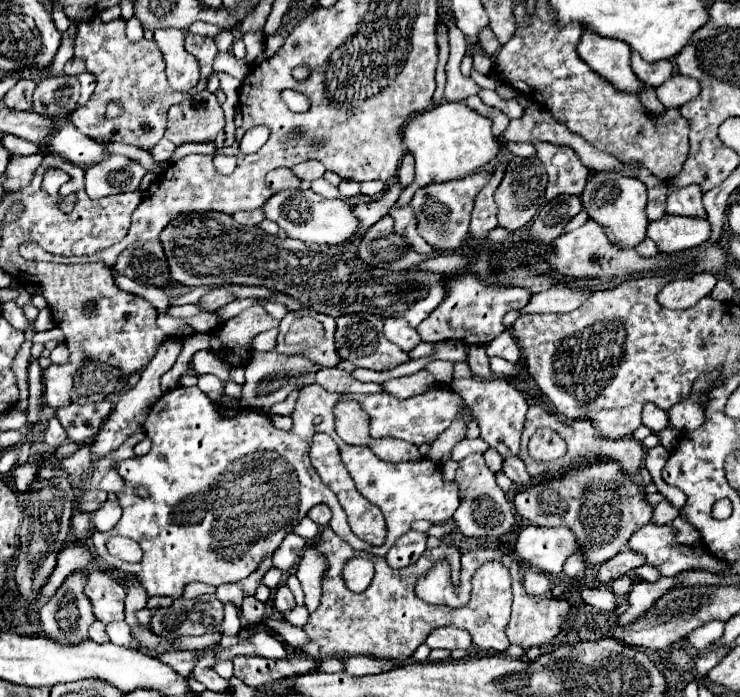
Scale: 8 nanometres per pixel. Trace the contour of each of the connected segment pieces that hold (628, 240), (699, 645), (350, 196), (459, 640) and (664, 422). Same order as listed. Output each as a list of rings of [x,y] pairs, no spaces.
[[[594,172],[592,182],[586,182],[580,200],[590,218],[604,228],[604,234],[612,244],[634,248],[646,238],[646,188],[638,178],[628,178],[616,172]]]
[[[712,620],[700,628],[696,628],[692,634],[688,635],[688,641],[696,650],[702,650],[714,641],[718,640],[724,632],[724,622]]]
[[[342,180],[342,184],[338,188],[340,188],[344,200],[354,200],[360,194],[360,182],[356,182],[356,180]]]
[[[436,628],[430,632],[430,636],[426,638],[426,644],[430,648],[446,648],[446,650],[456,650],[456,648],[470,648],[472,638],[468,632],[464,632],[462,628]]]
[[[644,404],[642,424],[648,426],[652,432],[658,432],[658,430],[664,430],[670,426],[668,414],[662,408],[656,408],[656,404]]]

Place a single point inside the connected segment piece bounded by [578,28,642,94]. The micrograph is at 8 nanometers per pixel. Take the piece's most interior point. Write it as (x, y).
(610, 58)

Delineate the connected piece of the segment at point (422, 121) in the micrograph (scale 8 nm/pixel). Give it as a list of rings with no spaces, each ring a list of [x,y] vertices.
[[[444,102],[436,108],[412,116],[412,120],[404,126],[402,136],[408,152],[414,154],[415,176],[412,184],[400,194],[395,207],[408,205],[416,190],[428,185],[432,180],[464,178],[494,160],[500,152],[500,144],[496,142],[490,128],[492,122],[470,110],[464,102]]]

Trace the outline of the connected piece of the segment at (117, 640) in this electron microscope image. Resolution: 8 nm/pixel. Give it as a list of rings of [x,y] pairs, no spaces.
[[[110,622],[106,626],[106,634],[110,636],[110,642],[118,646],[132,646],[132,636],[130,636],[130,626],[122,622]]]

